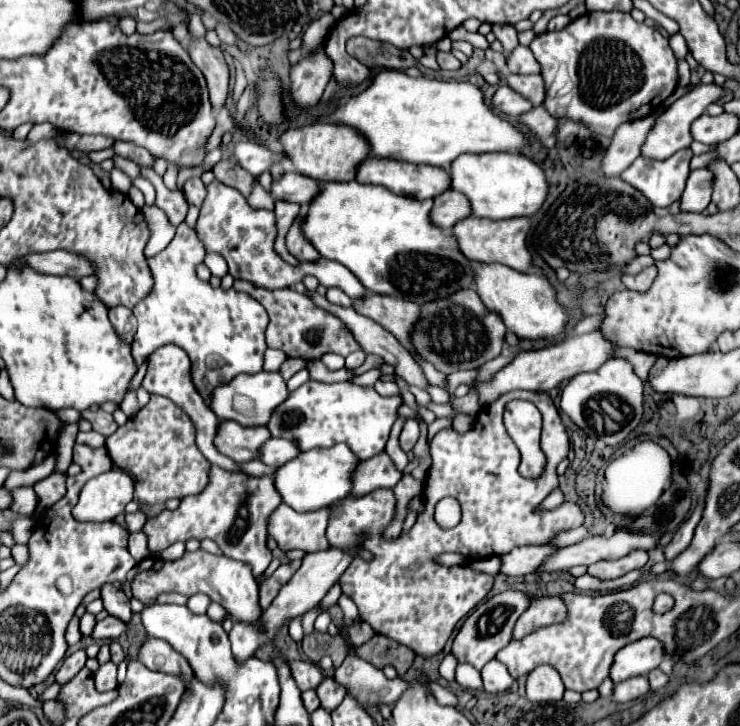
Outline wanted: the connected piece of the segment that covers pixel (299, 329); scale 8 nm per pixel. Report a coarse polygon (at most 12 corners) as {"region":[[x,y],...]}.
{"region":[[243,279],[269,313],[267,347],[307,361],[347,357],[345,325],[295,289],[265,291]]}

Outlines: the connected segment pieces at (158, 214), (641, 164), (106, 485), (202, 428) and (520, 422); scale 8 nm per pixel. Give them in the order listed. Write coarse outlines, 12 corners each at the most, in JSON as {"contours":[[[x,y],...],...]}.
{"contours":[[[133,179],[145,195],[141,213],[149,223],[145,255],[161,253],[175,227],[155,205],[155,189],[147,179]],[[691,149],[663,161],[639,155],[621,178],[655,207],[683,193]],[[113,467],[85,483],[73,517],[113,521],[133,479]],[[177,345],[149,355],[141,383],[169,397],[197,427],[197,447],[211,465],[241,467],[215,445],[219,419],[191,379],[191,363]],[[513,400],[503,423],[521,457],[519,471],[539,477],[542,416]]]}

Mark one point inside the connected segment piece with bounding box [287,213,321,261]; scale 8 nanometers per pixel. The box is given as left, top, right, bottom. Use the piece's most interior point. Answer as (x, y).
(296, 243)

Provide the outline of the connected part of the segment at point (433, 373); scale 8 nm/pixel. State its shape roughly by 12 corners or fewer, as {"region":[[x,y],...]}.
{"region":[[417,357],[421,369],[431,385],[443,387],[445,375],[441,375],[431,363]]}

